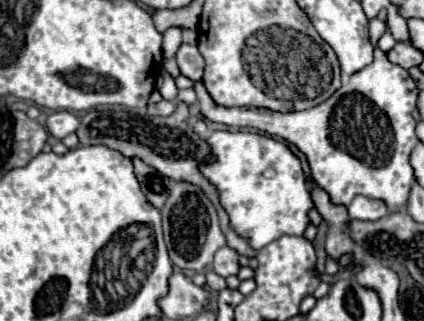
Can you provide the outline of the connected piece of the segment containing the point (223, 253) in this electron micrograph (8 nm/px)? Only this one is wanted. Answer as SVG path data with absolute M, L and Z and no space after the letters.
M229 246L219 248L215 254L215 260L213 260L213 270L223 278L237 274L239 272L239 254L233 252L233 248L229 248Z

